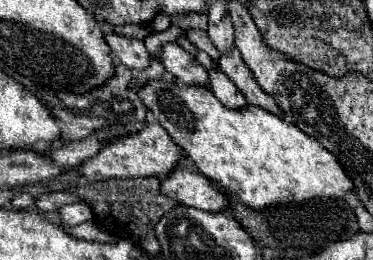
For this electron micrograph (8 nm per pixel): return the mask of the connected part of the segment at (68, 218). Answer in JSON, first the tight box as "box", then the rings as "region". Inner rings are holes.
{"box":[60,204,92,226],"region":[[[70,204],[70,206],[62,206],[60,208],[60,216],[62,216],[62,222],[64,224],[70,224],[70,226],[78,226],[82,222],[88,222],[92,220],[92,212],[88,206],[84,204]]]}

